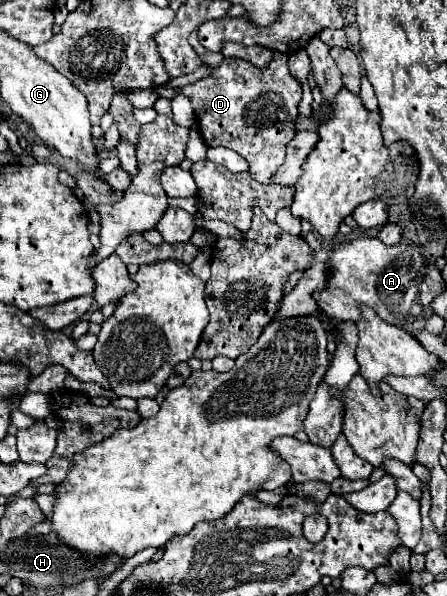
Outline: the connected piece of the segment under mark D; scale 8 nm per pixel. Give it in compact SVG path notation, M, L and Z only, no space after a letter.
M274 53L272 61L268 67L260 69L244 59L224 59L218 67L210 69L210 75L190 83L180 89L184 97L190 99L194 113L198 115L198 127L204 143L208 147L228 147L242 155L250 167L252 167L252 177L260 183L270 183L272 173L284 163L286 159L286 145L294 139L296 129L294 121L298 119L298 103L302 99L302 83L290 75L288 69L288 59L286 55Z

